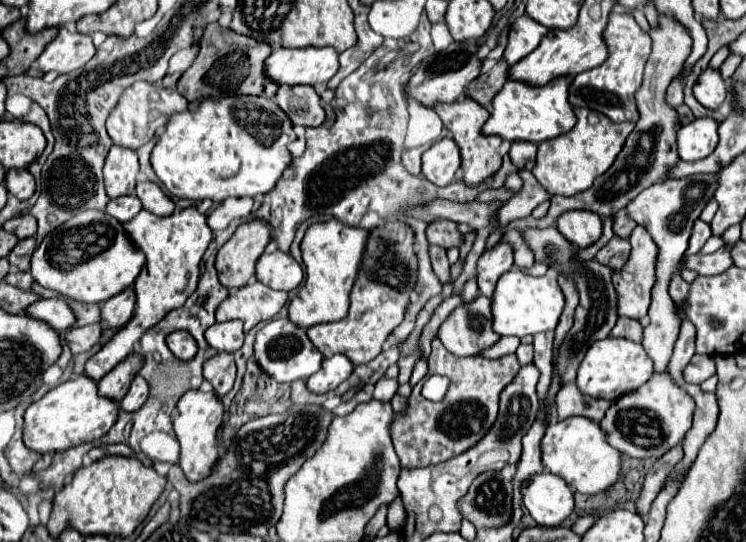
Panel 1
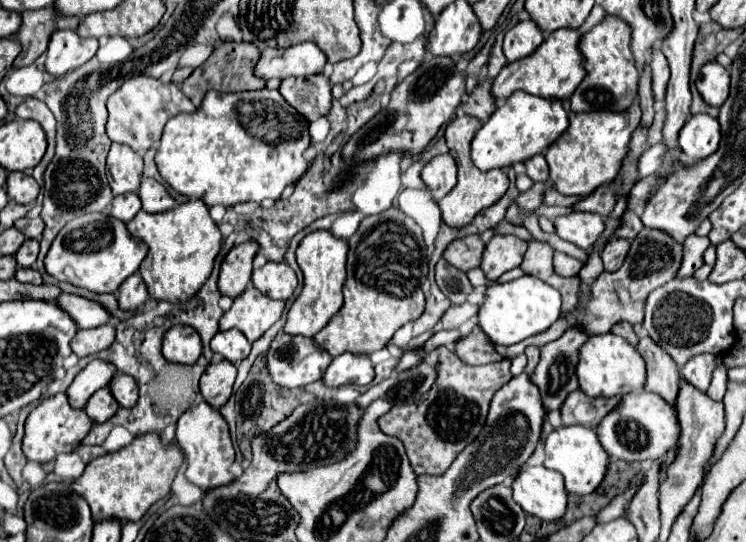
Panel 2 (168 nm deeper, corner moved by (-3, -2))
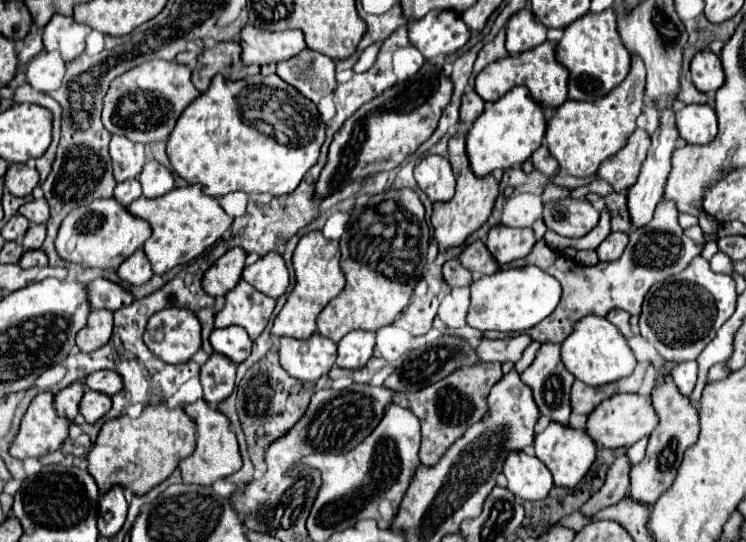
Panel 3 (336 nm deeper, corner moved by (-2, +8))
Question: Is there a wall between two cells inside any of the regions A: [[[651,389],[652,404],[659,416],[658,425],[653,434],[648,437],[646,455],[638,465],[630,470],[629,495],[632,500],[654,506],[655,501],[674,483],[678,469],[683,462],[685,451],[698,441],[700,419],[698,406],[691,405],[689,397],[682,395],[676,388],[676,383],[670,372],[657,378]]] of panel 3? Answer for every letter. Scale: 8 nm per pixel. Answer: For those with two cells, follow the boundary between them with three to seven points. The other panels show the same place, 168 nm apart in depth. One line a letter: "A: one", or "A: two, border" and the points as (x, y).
A: one

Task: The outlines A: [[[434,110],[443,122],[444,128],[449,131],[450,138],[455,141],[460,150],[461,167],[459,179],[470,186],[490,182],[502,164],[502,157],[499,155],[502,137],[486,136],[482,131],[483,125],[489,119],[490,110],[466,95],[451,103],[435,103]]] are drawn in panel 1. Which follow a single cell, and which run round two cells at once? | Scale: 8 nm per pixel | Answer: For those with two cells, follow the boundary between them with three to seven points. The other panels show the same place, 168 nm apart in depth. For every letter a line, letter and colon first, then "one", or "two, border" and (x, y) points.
A: one

